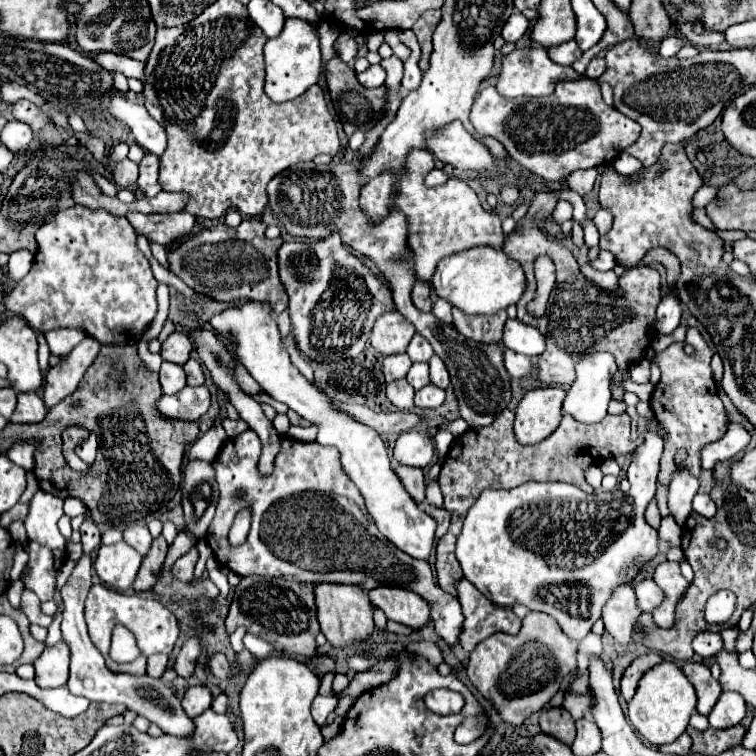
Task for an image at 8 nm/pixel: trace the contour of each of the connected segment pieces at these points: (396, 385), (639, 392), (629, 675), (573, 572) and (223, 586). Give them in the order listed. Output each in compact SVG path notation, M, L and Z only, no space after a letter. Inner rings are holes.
M398 379L386 385L386 395L388 399L402 411L410 411L414 409L414 389L406 379Z
M624 370L623 388L625 391L635 393L641 401L648 402L656 387L656 385L648 382L646 384L637 384L633 382L628 374L628 370Z
M648 653L648 655L638 657L638 659L626 669L626 673L624 673L624 677L622 677L622 683L620 683L622 697L624 697L626 701L630 701L630 699L634 697L634 693L636 693L636 687L638 687L640 677L642 677L648 669L652 669L654 665L658 665L658 663L662 663L662 661L664 661L664 659L662 659L662 655L658 655L658 653Z
M640 419L640 435L642 445L636 447L630 463L630 491L626 493L630 505L606 505L606 499L602 499L600 505L600 495L588 495L570 483L528 481L510 491L486 489L468 509L462 533L458 535L456 557L464 577L492 603L500 607L522 603L532 611L548 613L560 623L568 637L582 641L590 633L594 621L600 619L602 607L612 595L612 589L624 583L634 583L642 575L644 567L658 555L658 531L646 523L644 511L656 493L662 439L648 431L648 419ZM560 587L564 587L566 597L554 597L560 595Z
M215 556L210 557L206 563L206 569L209 574L209 578L213 581L220 590L222 596L227 597L230 590L227 577L224 576L218 566L218 562Z

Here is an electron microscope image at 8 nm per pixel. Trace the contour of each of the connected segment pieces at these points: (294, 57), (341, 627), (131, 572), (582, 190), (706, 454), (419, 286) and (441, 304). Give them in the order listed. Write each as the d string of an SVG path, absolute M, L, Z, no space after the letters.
M288 17L282 33L274 39L268 39L264 47L266 59L266 93L272 101L290 101L306 93L308 87L318 83L322 71L322 53L320 53L320 39L318 27L310 21Z
M320 583L316 585L316 605L318 605L320 629L332 647L350 647L356 643L364 643L372 637L374 633L372 603L358 585Z
M120 541L116 545L100 545L94 569L104 585L114 591L126 591L132 587L136 573L140 569L142 555L136 553L128 543Z
M588 169L588 171L574 171L574 173L566 179L566 183L568 183L568 187L570 187L572 191L576 191L578 195L586 195L586 193L590 193L590 191L592 191L594 181L596 181L596 175L598 175L598 171L596 171L596 169Z
M730 423L726 435L702 449L702 469L714 469L720 461L730 461L738 453L738 425Z
M416 281L414 289L412 289L412 301L420 311L430 311L432 309L432 301L430 301L430 285L428 281Z
M436 299L432 313L434 313L438 319L442 319L442 321L446 321L446 323L452 323L450 309L452 309L452 305L448 305L448 301L440 301L440 299Z

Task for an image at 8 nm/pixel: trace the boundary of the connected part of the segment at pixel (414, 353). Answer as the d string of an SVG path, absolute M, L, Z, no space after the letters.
M414 335L414 337L412 337L406 353L408 353L408 357L410 357L412 361L430 361L430 357L434 355L432 345L430 345L424 337L420 337L420 335Z

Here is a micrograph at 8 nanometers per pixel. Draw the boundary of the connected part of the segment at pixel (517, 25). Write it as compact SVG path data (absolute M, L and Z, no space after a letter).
M514 13L514 15L510 15L510 19L506 21L506 25L504 25L504 29L502 29L502 39L504 41L512 41L512 43L516 43L524 33L526 33L526 29L528 29L528 19L522 15L522 13Z

